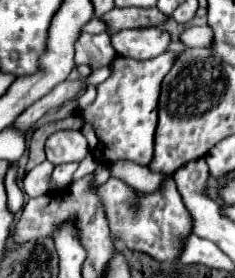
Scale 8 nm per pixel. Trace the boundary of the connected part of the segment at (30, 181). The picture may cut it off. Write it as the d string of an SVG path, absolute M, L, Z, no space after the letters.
M42 162L40 166L34 168L34 172L30 172L26 178L24 178L24 192L30 196L30 198L38 198L42 194L48 192L48 176L52 174L52 168L46 168L46 162Z

